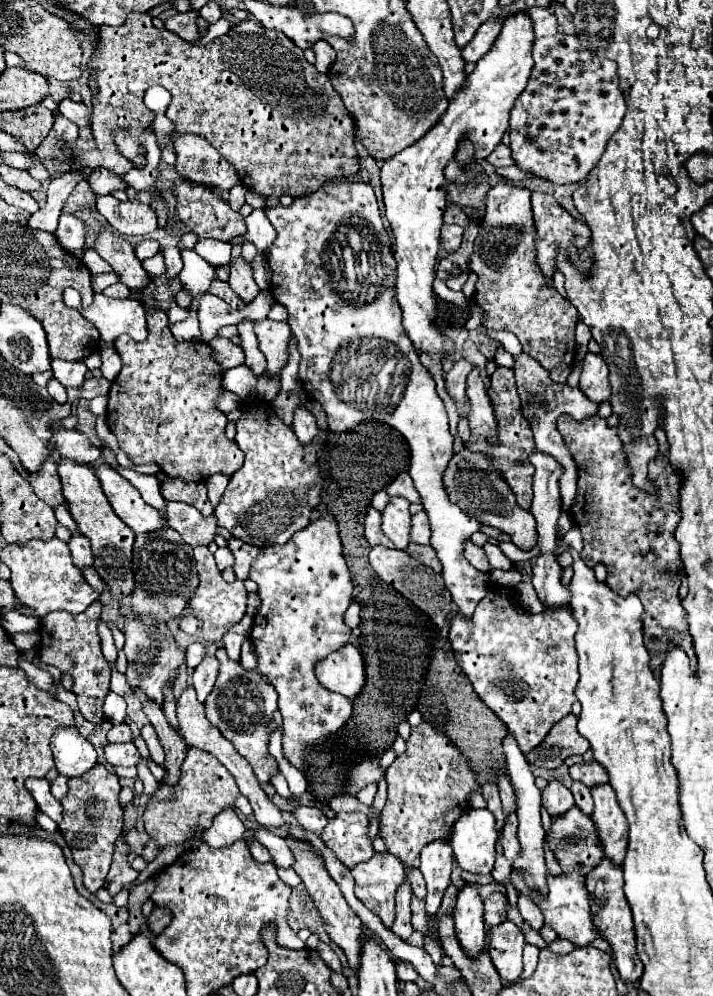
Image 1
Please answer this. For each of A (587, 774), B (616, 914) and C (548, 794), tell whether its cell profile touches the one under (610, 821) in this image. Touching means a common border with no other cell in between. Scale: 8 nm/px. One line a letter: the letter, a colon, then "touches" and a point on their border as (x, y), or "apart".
A: touches (600, 784)
B: touches (612, 863)
C: apart

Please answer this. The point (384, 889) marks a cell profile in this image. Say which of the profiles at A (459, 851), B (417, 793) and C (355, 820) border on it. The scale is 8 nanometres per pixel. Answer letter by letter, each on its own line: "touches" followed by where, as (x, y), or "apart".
A: apart
B: touches (398, 859)
C: touches (364, 861)

